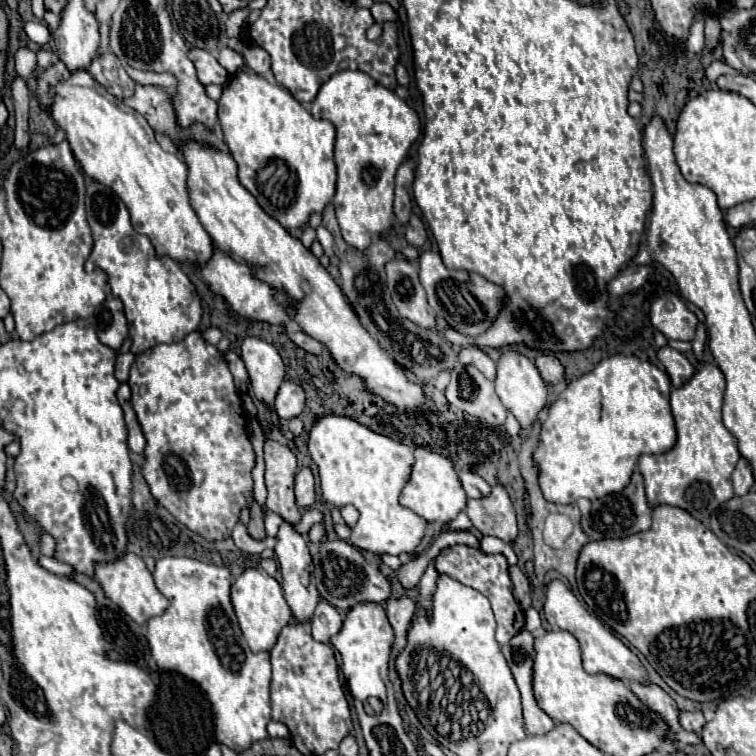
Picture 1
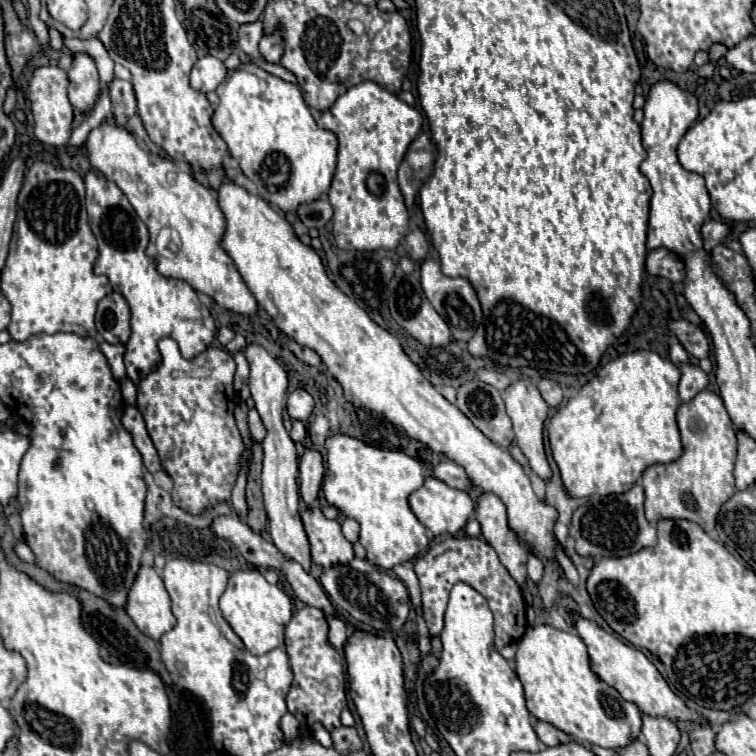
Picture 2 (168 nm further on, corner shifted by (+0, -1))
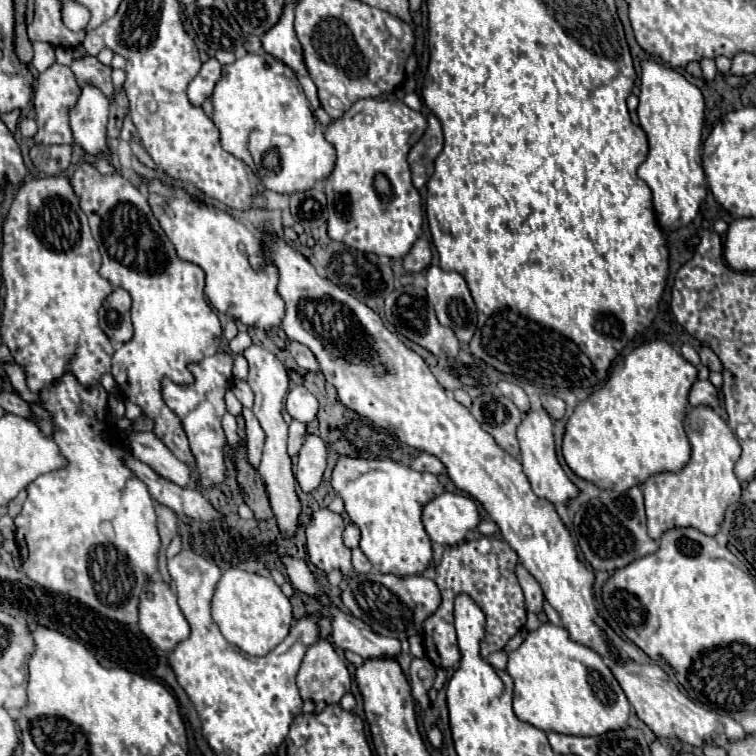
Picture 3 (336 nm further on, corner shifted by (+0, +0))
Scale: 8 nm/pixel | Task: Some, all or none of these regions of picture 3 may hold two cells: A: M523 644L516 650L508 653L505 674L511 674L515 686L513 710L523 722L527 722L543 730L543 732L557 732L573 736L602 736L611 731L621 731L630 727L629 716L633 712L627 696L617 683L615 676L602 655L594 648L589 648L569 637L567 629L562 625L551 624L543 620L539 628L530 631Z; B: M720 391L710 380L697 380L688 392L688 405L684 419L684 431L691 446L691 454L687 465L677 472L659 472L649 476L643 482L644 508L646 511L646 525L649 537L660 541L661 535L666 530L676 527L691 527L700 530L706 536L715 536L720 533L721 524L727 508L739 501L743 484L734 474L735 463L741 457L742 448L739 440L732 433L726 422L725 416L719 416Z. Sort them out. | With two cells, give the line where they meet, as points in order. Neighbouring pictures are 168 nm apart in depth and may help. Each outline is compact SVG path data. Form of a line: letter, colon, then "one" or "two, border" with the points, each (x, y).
A: one
B: two, border (689, 406), (706, 404), (718, 410)

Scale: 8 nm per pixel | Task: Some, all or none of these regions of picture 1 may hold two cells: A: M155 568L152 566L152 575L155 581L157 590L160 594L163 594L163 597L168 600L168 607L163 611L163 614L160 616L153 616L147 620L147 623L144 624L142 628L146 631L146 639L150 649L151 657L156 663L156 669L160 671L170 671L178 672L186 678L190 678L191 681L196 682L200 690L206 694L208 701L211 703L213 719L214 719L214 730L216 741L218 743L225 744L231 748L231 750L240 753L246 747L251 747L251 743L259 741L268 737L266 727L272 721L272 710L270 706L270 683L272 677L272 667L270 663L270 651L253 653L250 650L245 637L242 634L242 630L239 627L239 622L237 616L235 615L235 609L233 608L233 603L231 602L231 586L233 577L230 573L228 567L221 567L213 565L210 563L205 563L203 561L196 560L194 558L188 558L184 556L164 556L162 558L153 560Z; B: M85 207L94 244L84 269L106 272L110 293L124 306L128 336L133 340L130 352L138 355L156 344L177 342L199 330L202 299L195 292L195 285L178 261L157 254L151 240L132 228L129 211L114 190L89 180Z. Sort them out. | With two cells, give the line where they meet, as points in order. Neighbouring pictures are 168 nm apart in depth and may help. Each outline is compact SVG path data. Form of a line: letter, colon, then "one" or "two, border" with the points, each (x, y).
A: one
B: one

